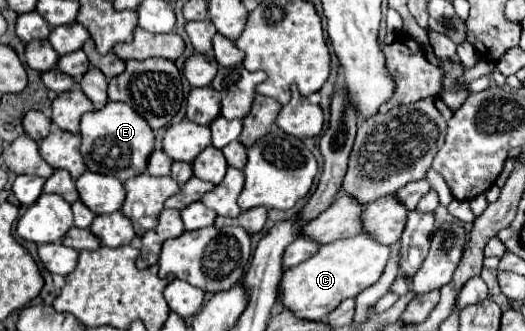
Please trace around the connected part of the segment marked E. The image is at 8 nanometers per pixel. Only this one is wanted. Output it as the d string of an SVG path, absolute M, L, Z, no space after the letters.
M107 102L105 108L83 114L81 118L81 154L87 170L97 174L115 174L121 182L147 170L155 136L147 122L123 102Z

